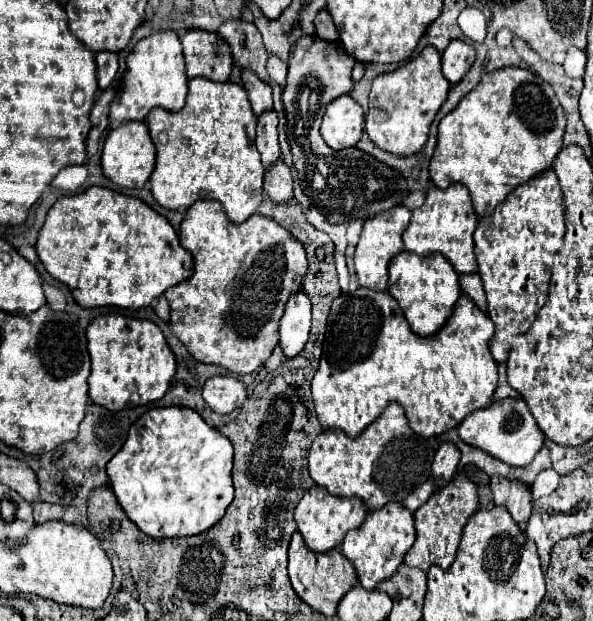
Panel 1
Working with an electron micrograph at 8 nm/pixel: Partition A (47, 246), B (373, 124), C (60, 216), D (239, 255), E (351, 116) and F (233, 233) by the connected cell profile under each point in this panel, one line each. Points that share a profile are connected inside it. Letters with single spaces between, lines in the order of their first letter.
A C
B
D F
E

